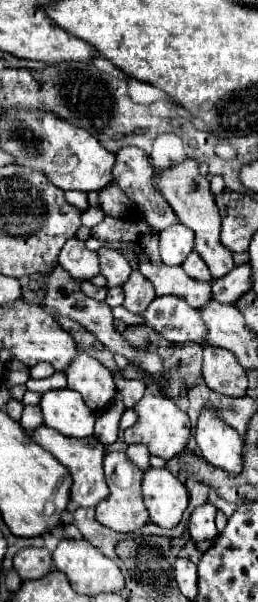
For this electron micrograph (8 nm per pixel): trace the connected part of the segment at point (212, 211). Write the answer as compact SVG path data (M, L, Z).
M185 160L183 164L177 164L177 166L169 168L169 170L159 170L159 174L155 176L155 182L157 182L159 192L167 198L167 202L175 210L179 222L193 230L193 234L195 234L195 250L201 254L201 258L209 266L213 280L223 278L225 274L229 274L229 270L233 270L235 264L233 264L231 252L219 240L221 216L219 216L215 198L213 198L213 194L209 190L207 176L199 174L199 164L195 160Z

